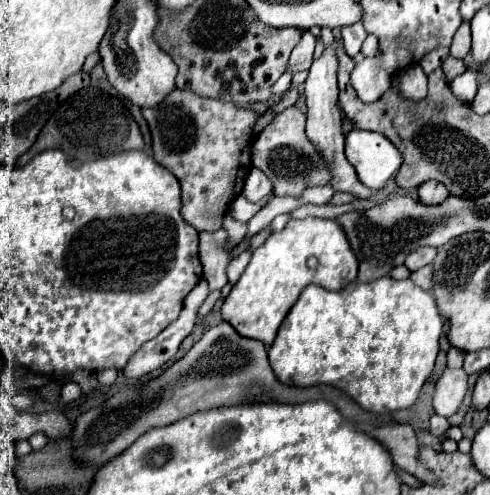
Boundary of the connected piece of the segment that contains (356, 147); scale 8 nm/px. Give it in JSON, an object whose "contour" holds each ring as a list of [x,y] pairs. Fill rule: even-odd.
{"contour":[[[352,130],[346,136],[346,158],[354,166],[360,182],[380,190],[400,170],[402,154],[378,132]]]}

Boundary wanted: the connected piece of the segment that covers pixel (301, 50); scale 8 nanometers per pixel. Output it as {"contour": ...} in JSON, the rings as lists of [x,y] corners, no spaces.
{"contour":[[[306,30],[302,34],[302,40],[298,42],[298,46],[292,50],[292,56],[290,56],[290,62],[288,62],[288,72],[290,74],[296,74],[300,70],[310,68],[312,58],[314,58],[314,42],[316,42],[316,38]]]}

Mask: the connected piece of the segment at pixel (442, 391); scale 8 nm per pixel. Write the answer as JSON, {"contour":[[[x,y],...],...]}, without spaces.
{"contour":[[[446,368],[434,392],[434,410],[440,416],[452,416],[468,390],[468,374],[462,368]]]}

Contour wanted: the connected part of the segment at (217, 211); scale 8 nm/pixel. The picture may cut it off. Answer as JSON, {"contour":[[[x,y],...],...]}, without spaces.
{"contour":[[[178,88],[172,90],[172,94],[168,94],[162,104],[166,106],[142,108],[142,116],[146,118],[152,134],[154,160],[168,168],[182,186],[182,218],[198,232],[220,230],[230,202],[242,192],[246,174],[252,168],[252,142],[256,138],[254,126],[260,114],[250,108],[236,108],[234,102],[220,102],[220,98],[204,98]]]}

